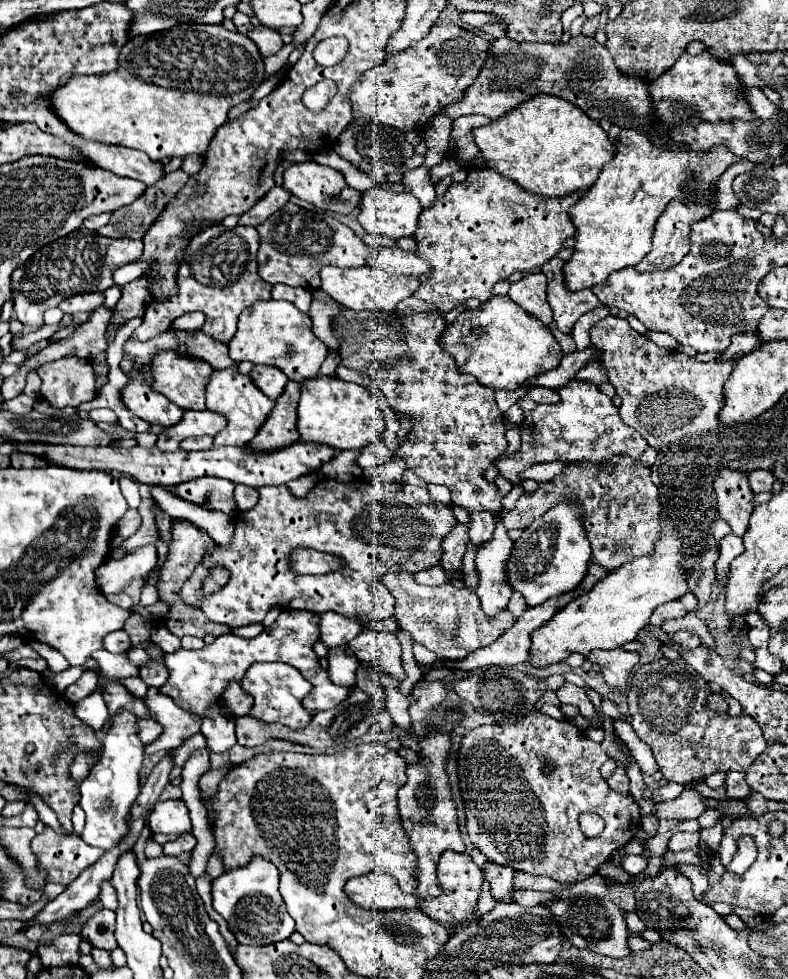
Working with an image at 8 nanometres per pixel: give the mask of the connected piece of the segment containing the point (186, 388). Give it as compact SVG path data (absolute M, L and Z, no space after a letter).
M159 349L149 363L149 371L153 377L153 389L161 391L169 401L183 409L205 409L205 385L213 373L207 361L189 357L181 349Z

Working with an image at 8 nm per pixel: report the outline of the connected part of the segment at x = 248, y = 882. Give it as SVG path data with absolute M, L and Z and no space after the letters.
M255 857L247 867L227 871L213 881L213 909L229 923L241 945L271 945L295 931L295 921L285 909L279 893L279 871L263 857Z

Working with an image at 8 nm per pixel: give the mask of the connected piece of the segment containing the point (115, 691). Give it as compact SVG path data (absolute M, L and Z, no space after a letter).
M119 681L105 683L103 697L105 697L105 703L107 703L109 715L117 715L121 711L129 711L129 713L133 713L139 719L149 719L151 717L147 705L143 703L143 699L141 697L133 697Z

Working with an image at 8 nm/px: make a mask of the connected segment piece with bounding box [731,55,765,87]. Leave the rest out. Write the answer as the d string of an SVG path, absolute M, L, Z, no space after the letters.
M735 55L731 63L735 65L737 75L739 75L739 79L741 79L741 83L743 83L745 87L753 87L753 85L765 87L765 83L763 83L759 71L755 69L755 65L753 65L745 55Z

